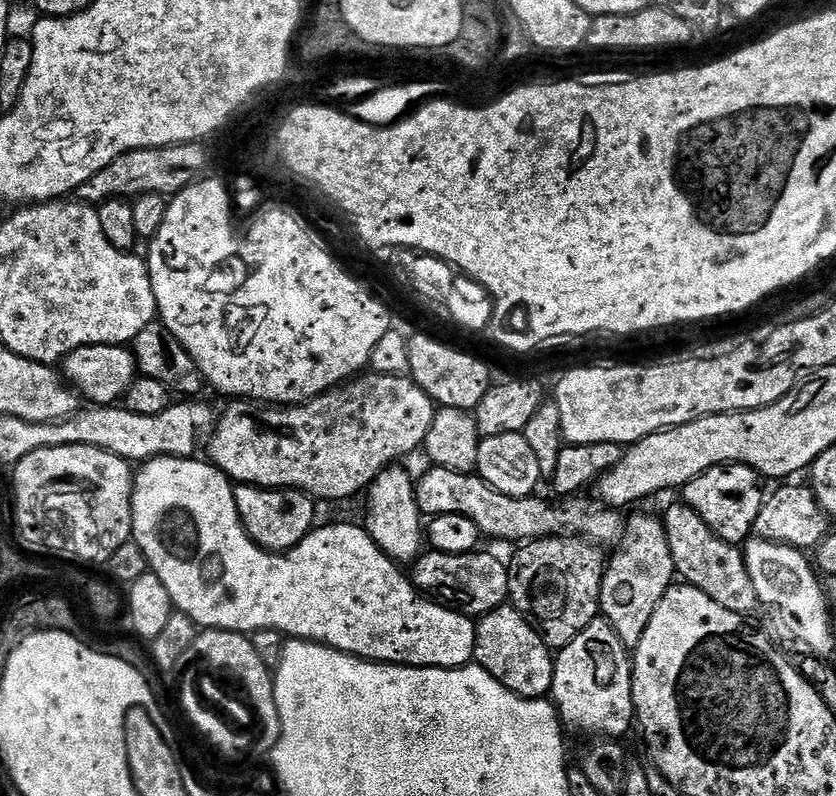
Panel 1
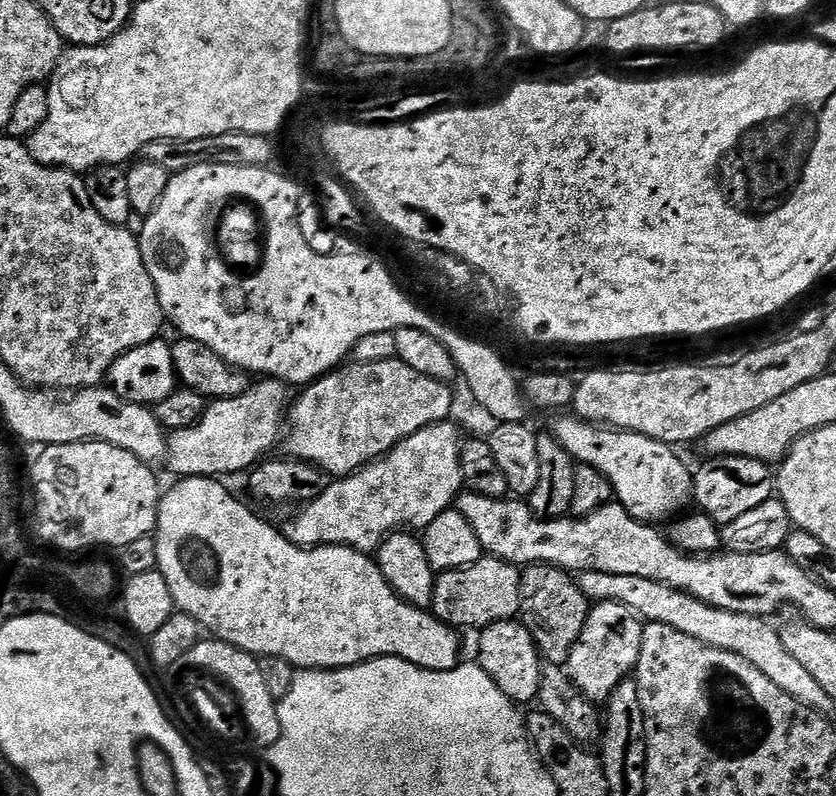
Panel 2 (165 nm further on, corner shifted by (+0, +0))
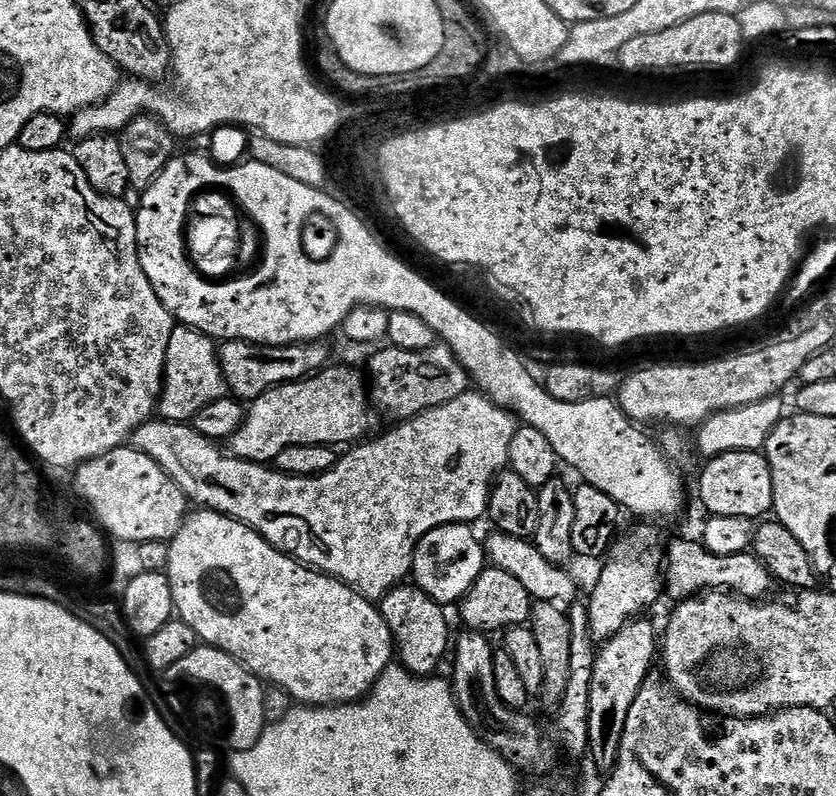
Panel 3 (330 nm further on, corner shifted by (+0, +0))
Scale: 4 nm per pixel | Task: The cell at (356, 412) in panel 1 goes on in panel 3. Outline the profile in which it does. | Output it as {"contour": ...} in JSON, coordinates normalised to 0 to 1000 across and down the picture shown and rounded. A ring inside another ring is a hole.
{"contour":[[[523,430],[504,442],[468,435],[456,436],[446,442],[450,443],[440,452],[443,503],[462,521],[470,523],[470,529],[492,528],[495,523],[504,523],[510,515],[523,513],[533,505],[543,505],[543,500],[561,491],[560,466],[545,454],[545,446],[530,430]]]}

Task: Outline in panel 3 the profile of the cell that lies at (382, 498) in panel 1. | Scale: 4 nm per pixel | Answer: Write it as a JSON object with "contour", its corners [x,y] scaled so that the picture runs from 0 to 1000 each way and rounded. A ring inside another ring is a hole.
{"contour":[[[484,731],[471,741],[467,741],[458,751],[452,755],[452,763],[457,776],[464,784],[469,794],[471,805],[471,819],[476,825],[477,833],[496,849],[516,851],[517,844],[526,834],[526,828],[538,819],[538,799],[536,804],[536,774],[532,765],[514,746],[510,746],[504,739],[499,739],[496,732]]]}

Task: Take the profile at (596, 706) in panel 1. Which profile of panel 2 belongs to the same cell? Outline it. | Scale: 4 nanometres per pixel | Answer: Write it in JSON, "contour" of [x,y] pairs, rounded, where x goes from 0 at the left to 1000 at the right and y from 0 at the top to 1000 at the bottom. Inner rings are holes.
{"contour":[[[739,756],[714,758],[705,768],[701,786],[679,823],[677,843],[694,873],[709,882],[726,881],[745,854],[757,848],[766,825],[770,784],[760,769]]]}

